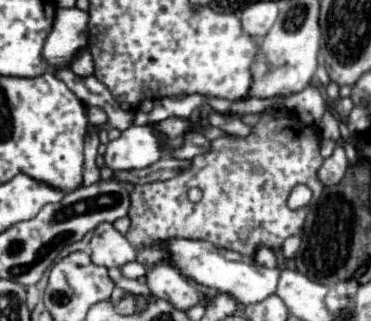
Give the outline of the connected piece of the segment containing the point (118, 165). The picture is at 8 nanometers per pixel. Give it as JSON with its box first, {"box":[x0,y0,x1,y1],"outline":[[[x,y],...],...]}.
{"box":[105,126,163,170],"outline":[[[131,126],[117,140],[107,144],[105,164],[113,170],[133,170],[147,168],[157,162],[163,152],[157,146],[157,136],[151,126]]]}

